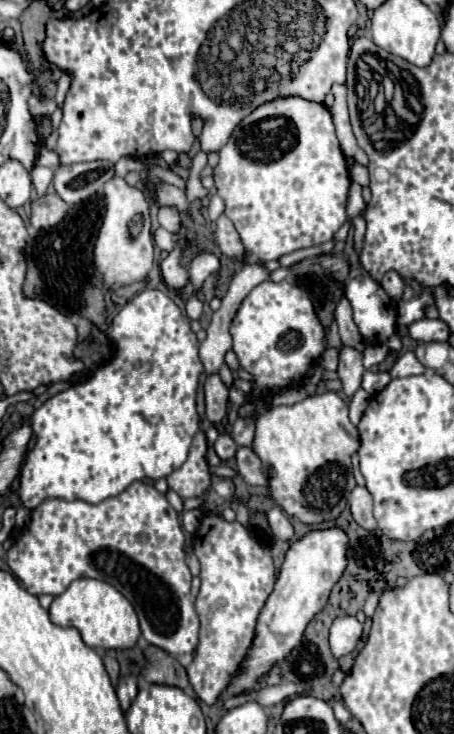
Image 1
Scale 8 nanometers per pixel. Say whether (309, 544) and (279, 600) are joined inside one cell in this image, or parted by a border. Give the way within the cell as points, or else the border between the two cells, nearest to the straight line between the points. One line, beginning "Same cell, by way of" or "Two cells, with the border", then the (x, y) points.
Same cell, by way of (288, 605)

